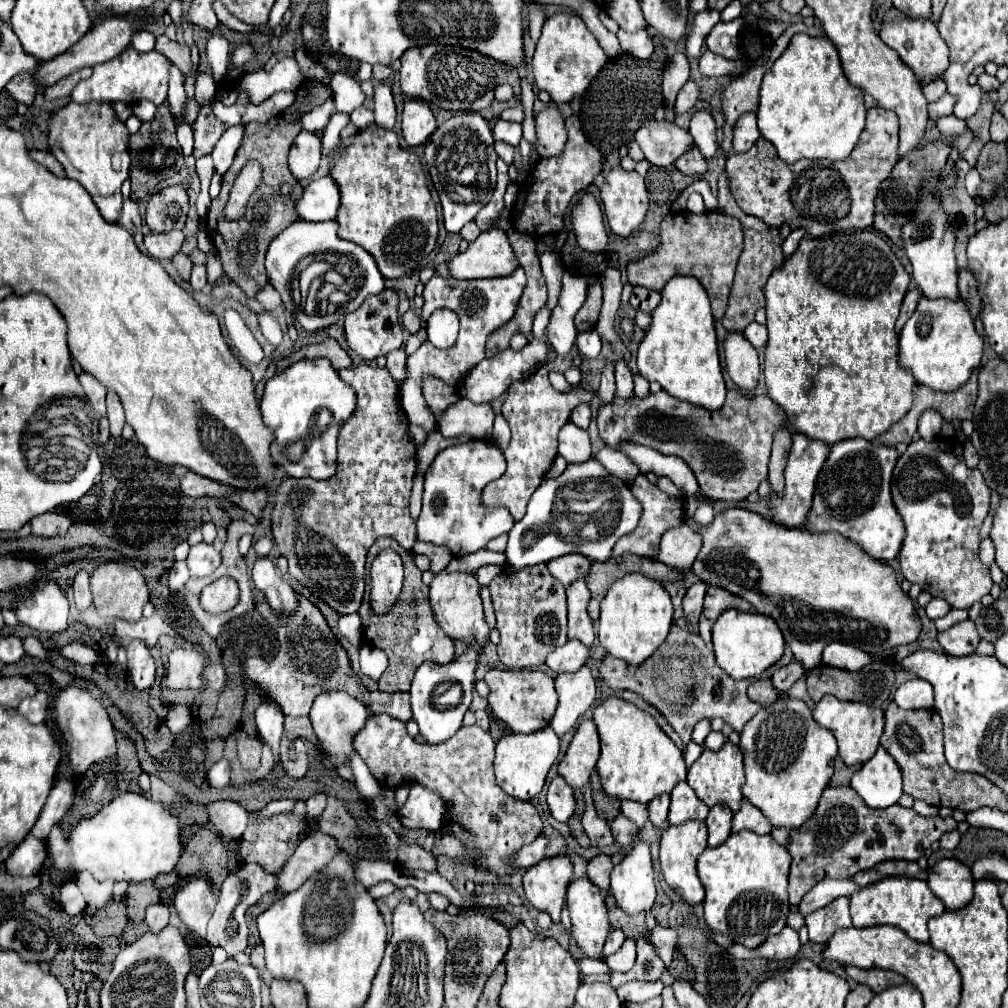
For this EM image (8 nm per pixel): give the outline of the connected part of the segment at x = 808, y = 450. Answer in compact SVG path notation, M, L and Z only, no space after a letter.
M798 432L792 434L792 450L790 450L790 460L788 466L784 470L784 478L786 478L786 488L784 488L784 496L776 500L776 514L780 518L782 524L796 528L796 526L804 526L808 520L808 512L812 508L812 498L814 498L814 484L818 478L818 472L824 464L824 460L828 458L830 446L818 440L810 440Z

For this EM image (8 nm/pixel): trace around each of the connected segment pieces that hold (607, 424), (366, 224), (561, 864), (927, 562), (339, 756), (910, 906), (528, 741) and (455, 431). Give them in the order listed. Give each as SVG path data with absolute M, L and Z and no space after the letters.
M664 390L644 400L614 396L612 402L598 408L596 422L602 440L610 448L616 448L620 440L628 440L666 456L674 454L692 468L700 490L708 498L728 502L758 492L760 482L768 478L772 438L776 430L788 428L786 412L768 396L746 396L740 390L728 390L724 406L718 410L678 400Z
M372 124L358 130L354 142L344 150L344 154L338 158L330 174L340 184L342 192L340 212L336 216L336 222L340 224L340 236L368 250L376 258L376 264L384 278L400 278L416 272L420 264L428 258L428 254L434 250L438 238L436 204L430 196L418 156L410 150L400 148L398 136L392 130Z
M568 856L544 858L540 864L532 866L524 874L524 894L528 902L540 910L548 912L554 924L560 922L560 910L564 906L564 892L572 880L572 862Z
M936 438L932 442L912 442L908 450L898 458L892 474L892 500L902 516L906 538L900 548L900 570L912 584L922 586L934 598L944 598L952 608L968 610L982 596L990 594L992 578L990 570L978 560L980 526L990 508L990 490L978 468L970 470L962 458L962 444L956 438Z
M324 690L314 698L312 710L310 710L310 720L314 726L314 732L322 744L322 760L326 768L338 768L340 764L348 762L348 756L352 752L352 738L362 730L366 724L366 706L348 696L346 692L340 690Z
M904 876L882 878L870 886L860 888L850 896L850 914L852 914L854 928L892 924L902 928L910 938L918 942L928 942L926 922L930 916L938 916L944 910L946 906L932 894L926 880L920 878L904 878Z
M544 728L532 734L508 734L502 736L496 744L496 760L494 760L494 774L496 774L496 784L510 794L512 798L518 800L532 800L544 786L546 774L550 766L556 762L560 752L558 736L552 732L552 728Z
M460 398L456 404L446 408L438 430L446 438L466 434L476 440L488 440L492 438L492 422L494 410L490 404L474 404L472 400Z

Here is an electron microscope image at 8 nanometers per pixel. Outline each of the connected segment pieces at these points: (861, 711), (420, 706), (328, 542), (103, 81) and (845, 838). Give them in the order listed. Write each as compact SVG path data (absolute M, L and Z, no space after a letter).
M824 696L820 702L816 702L812 714L814 714L814 720L820 726L828 728L838 740L838 754L846 766L866 762L878 750L880 736L884 730L884 712L880 708L872 708L860 702L842 702L836 696Z
M468 648L456 662L450 662L446 666L424 662L416 670L416 676L410 688L412 712L414 712L414 720L418 722L420 736L426 742L430 744L444 742L450 736L454 736L454 732L458 732L458 728L462 726L462 718L468 712L468 706L472 702L474 668L476 668L478 654L480 652L472 652L472 648Z
M350 366L338 372L356 392L356 410L338 434L338 468L328 480L286 476L274 496L272 536L280 554L290 564L290 576L324 600L338 614L352 614L364 594L364 562L370 546L380 536L396 538L404 550L416 542L416 524L408 510L412 480L416 474L416 444L408 434L408 418L398 402L398 386L386 368Z
M130 46L120 56L114 56L108 62L92 66L92 76L76 84L76 88L72 90L72 100L78 104L104 100L106 102L122 100L126 104L138 104L140 100L150 100L158 106L166 100L166 90L168 90L168 60L156 50L140 54Z
M828 786L812 820L808 820L800 830L772 828L770 834L792 856L788 894L790 904L796 906L802 896L824 878L850 878L860 870L872 868L872 864L878 864L880 860L918 860L944 832L950 830L956 830L954 818L920 816L912 808L904 808L900 804L880 812L866 806L850 786Z

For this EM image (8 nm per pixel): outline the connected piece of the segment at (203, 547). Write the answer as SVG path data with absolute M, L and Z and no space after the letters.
M200 542L190 548L186 564L188 564L192 578L210 576L220 566L220 552L212 544Z

